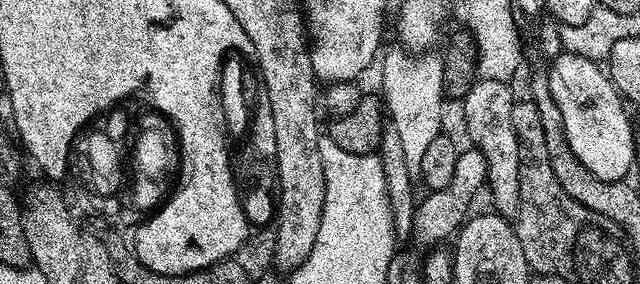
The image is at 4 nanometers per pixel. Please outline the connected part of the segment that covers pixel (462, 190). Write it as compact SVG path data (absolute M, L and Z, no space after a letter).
M474 146L462 149L455 162L455 177L447 188L428 191L417 203L415 216L412 220L412 232L410 241L414 246L423 250L422 252L434 249L440 242L445 242L449 237L454 237L458 230L465 224L471 209L469 210L475 193L484 189L487 184L487 162L486 157Z

